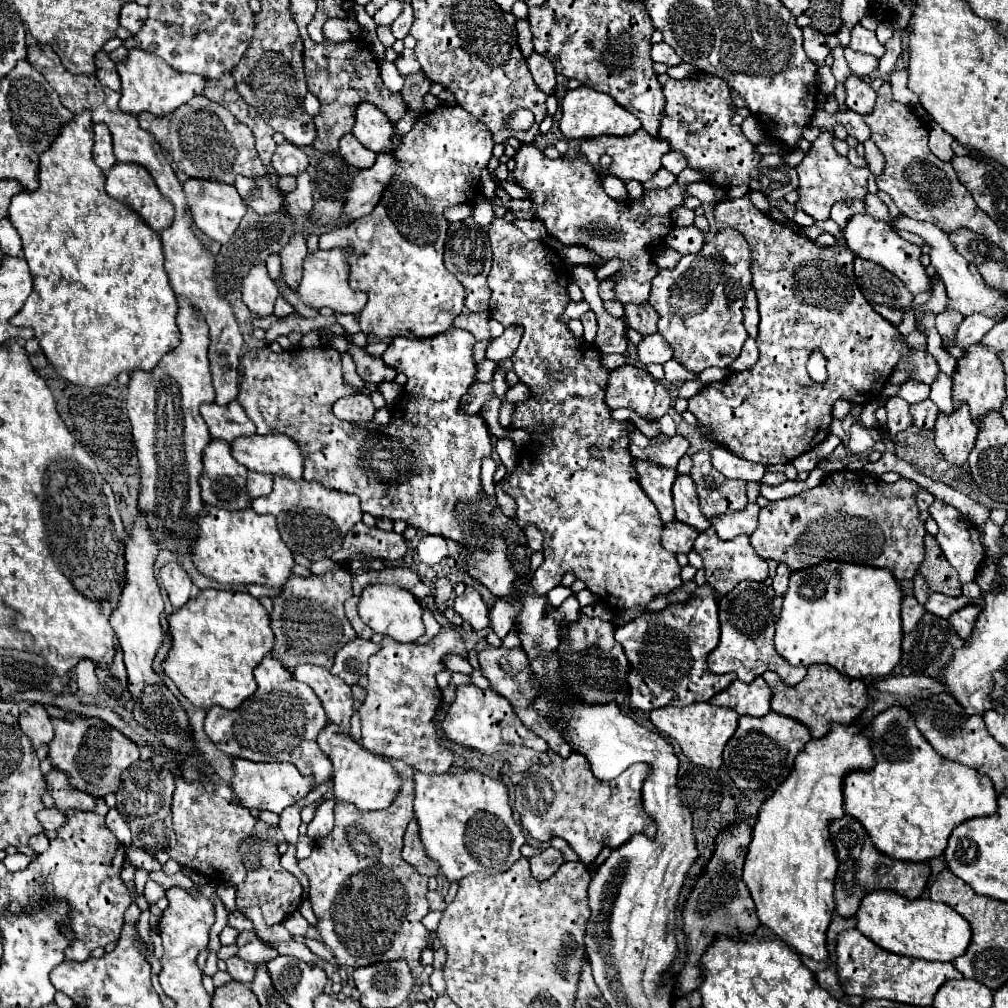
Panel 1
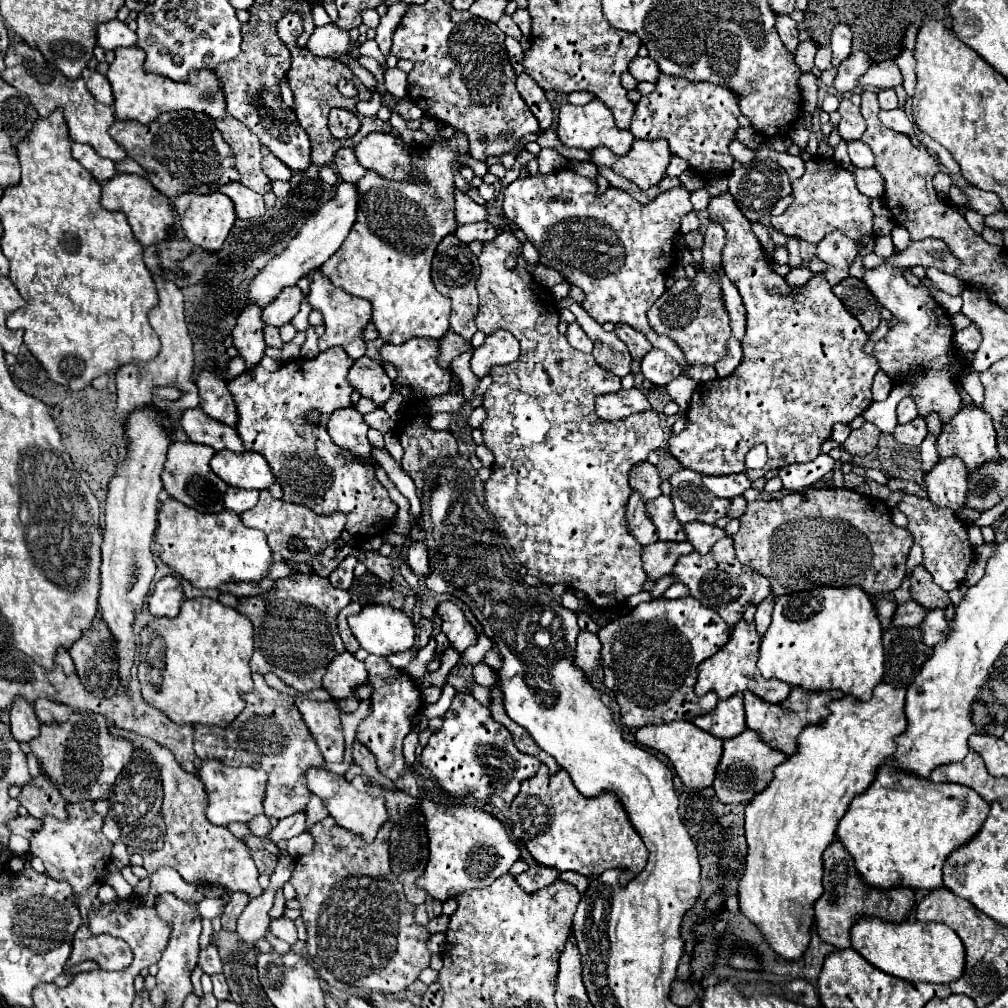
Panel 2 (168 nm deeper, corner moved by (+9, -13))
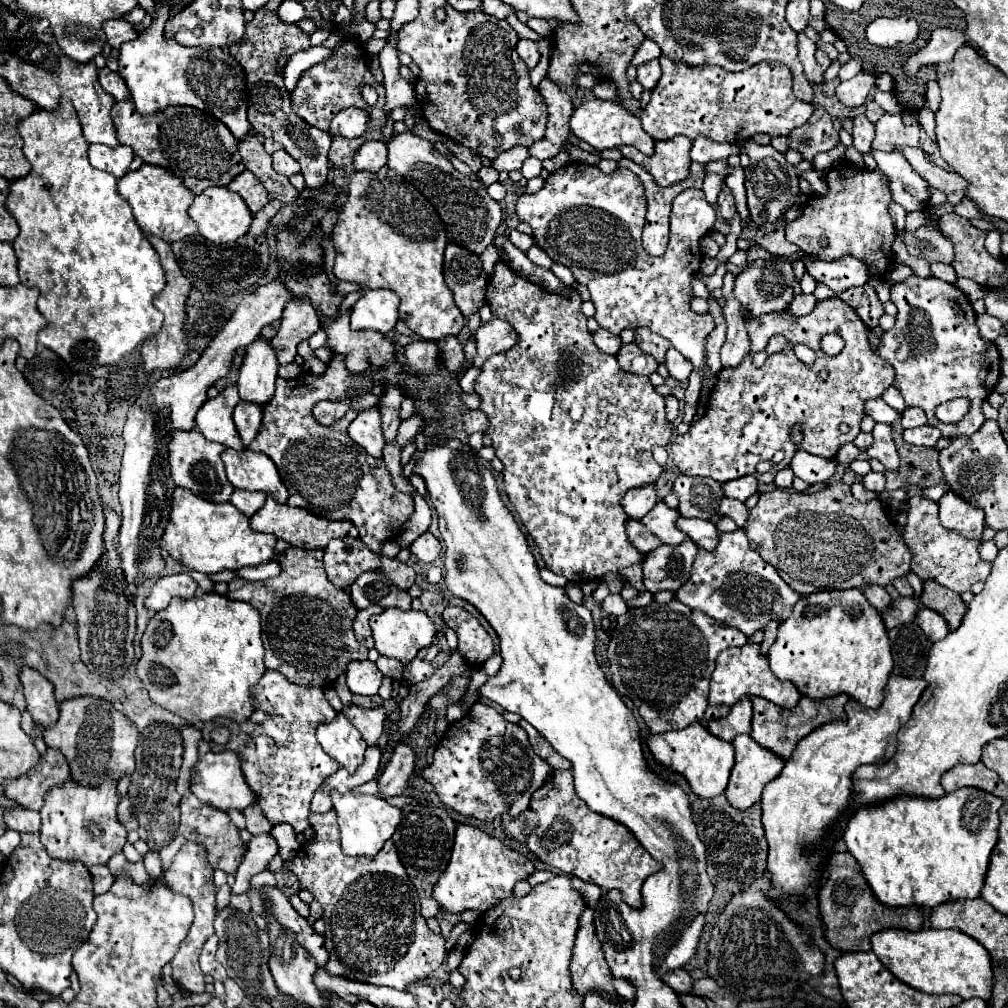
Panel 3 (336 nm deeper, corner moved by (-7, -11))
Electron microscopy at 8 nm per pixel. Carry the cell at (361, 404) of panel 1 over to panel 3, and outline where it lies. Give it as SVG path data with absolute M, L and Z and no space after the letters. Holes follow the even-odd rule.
M370 408L370 410L360 412L356 416L356 420L348 426L348 434L370 456L382 458L384 436L382 436L382 428L380 428L380 412L378 412L378 408Z

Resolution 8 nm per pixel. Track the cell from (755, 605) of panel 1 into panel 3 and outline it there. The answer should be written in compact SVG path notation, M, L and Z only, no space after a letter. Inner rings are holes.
M746 644L742 648L722 650L722 654L716 660L716 670L710 680L708 702L734 706L742 696L760 696L760 698L766 698L768 702L788 708L788 710L794 708L800 700L800 692L796 690L796 686L792 686L792 682L782 682L770 672L766 656L760 654L760 644Z

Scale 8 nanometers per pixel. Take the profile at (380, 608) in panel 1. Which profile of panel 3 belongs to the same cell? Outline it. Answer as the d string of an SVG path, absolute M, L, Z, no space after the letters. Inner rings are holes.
M386 608L370 622L380 656L396 658L408 664L420 648L428 648L436 636L434 622L426 612Z

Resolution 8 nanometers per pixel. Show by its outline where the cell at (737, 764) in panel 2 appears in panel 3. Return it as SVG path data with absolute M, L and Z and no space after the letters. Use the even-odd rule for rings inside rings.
M740 734L732 740L732 746L734 746L734 754L736 754L736 762L734 762L734 768L732 768L732 776L730 776L730 782L724 790L726 794L726 800L738 808L738 810L746 810L750 808L752 804L756 804L762 796L762 790L768 782L772 782L774 778L778 778L778 774L782 772L784 768L784 760L778 758L776 754L772 754L770 750L764 750L760 744L756 744L748 734Z

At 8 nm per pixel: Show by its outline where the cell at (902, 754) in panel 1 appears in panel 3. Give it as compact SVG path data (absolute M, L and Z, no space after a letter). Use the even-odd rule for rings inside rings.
M960 788L938 800L928 798L894 798L878 806L860 808L846 824L844 844L856 858L862 874L878 902L884 906L918 906L934 908L952 900L978 898L990 862L990 852L998 842L998 808L1002 800L978 788Z

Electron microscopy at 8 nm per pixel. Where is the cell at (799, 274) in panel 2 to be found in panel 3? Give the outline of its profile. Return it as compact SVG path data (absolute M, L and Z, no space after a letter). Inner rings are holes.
M800 294L800 296L796 296L796 298L792 300L792 304L790 304L790 308L788 308L788 314L790 314L792 318L800 318L800 316L810 314L810 312L814 310L814 306L816 306L816 298L814 298L814 296Z

